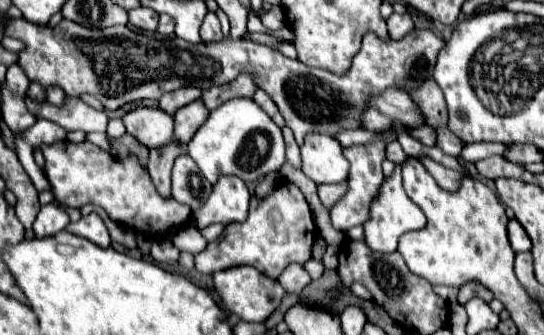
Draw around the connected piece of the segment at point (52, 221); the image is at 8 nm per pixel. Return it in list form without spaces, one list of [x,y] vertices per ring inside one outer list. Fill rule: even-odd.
[[[48,203],[42,205],[36,221],[34,221],[34,233],[36,237],[52,237],[58,231],[62,231],[70,223],[66,211],[62,211],[58,205]]]

